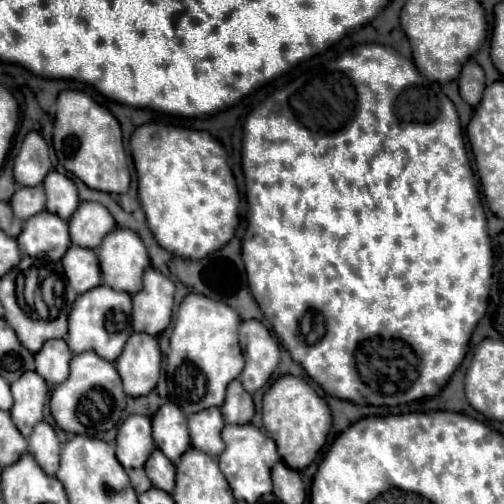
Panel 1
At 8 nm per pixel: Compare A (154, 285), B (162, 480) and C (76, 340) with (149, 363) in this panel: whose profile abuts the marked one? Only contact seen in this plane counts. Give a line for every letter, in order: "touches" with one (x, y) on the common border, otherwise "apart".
A: touches (147, 333)
B: apart
C: touches (124, 346)

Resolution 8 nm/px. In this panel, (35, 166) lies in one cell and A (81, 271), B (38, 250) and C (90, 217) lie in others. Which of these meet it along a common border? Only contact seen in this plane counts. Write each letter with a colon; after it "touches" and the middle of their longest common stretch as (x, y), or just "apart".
A: apart
B: apart
C: apart

